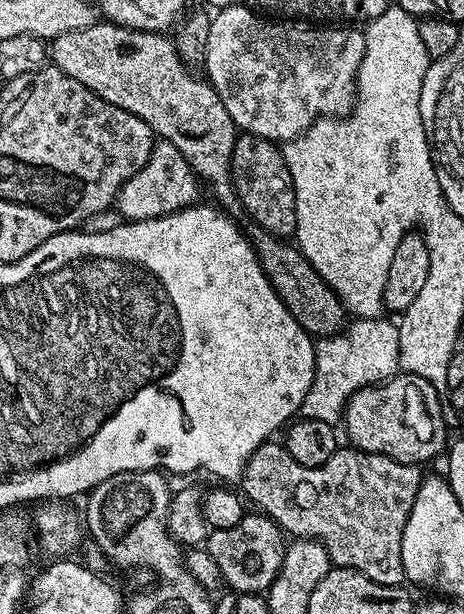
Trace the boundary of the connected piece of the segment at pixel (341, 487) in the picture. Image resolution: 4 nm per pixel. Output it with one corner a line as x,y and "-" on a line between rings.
269,442
258,446
254,454
250,454
244,467
242,492
289,537
319,540
328,549
328,556
335,567
353,568
379,584
400,586
406,580
402,566
402,534
420,489
420,471
415,464
403,464
389,456
361,452
351,446
341,447
322,466
311,468
294,462
283,443

